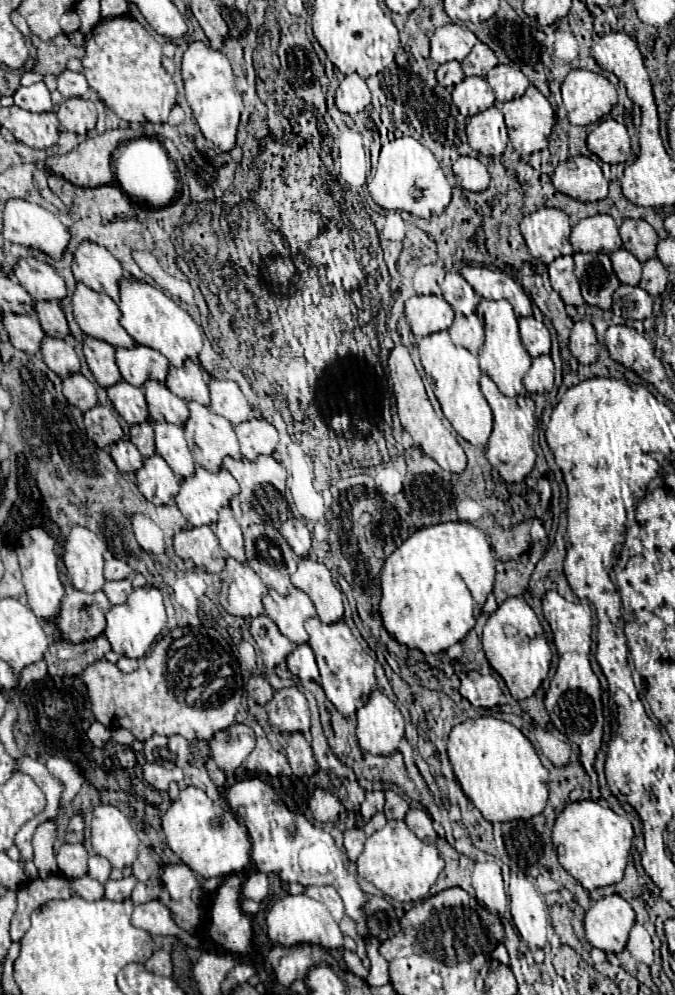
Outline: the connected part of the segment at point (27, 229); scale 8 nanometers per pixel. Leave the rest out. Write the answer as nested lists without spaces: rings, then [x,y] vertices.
[[[10,198],[4,204],[4,230],[2,236],[14,244],[22,244],[22,246],[30,246],[30,248],[38,248],[46,254],[50,254],[52,258],[60,258],[68,246],[70,234],[66,230],[66,226],[48,210],[44,210],[40,204],[32,204],[26,200],[18,200],[18,198]]]

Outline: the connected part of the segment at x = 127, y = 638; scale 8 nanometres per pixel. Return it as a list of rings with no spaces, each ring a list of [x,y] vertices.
[[[136,588],[124,604],[110,608],[110,612],[106,614],[106,622],[108,626],[104,630],[104,636],[112,644],[112,650],[118,652],[120,656],[142,658],[152,646],[152,642],[156,640],[156,636],[166,626],[166,612],[164,612],[160,590],[158,588]]]

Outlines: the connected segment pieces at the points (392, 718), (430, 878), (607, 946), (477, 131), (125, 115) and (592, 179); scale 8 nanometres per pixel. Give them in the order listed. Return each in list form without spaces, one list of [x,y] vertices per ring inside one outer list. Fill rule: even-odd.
[[[378,688],[356,712],[356,736],[360,748],[370,754],[394,754],[404,736],[404,718],[398,706]]]
[[[388,820],[382,830],[376,830],[364,846],[362,856],[356,860],[358,874],[382,890],[388,898],[398,902],[416,902],[428,896],[430,888],[444,870],[444,858],[436,844],[420,840],[404,820]]]
[[[618,894],[592,902],[584,916],[586,940],[604,952],[622,952],[630,928],[634,924],[634,910]]]
[[[490,106],[488,110],[474,114],[466,126],[468,144],[486,156],[498,156],[504,152],[508,144],[506,124],[502,110],[498,106]]]
[[[114,16],[114,18],[102,20],[86,36],[84,48],[86,48],[86,56],[82,58],[84,76],[90,88],[98,92],[98,98],[108,108],[112,108],[118,114],[118,118],[128,122],[144,122],[144,120],[166,122],[168,120],[168,114],[176,104],[178,90],[172,76],[162,66],[162,44],[156,42],[138,20],[134,20],[132,16]]]
[[[574,156],[560,162],[552,174],[552,184],[562,194],[582,202],[596,202],[606,194],[602,170],[588,156]]]

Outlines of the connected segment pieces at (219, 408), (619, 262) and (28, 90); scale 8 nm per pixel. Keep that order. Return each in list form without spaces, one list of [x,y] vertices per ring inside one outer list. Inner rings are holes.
[[[212,378],[208,388],[210,388],[210,408],[216,414],[224,416],[232,424],[240,424],[240,422],[252,418],[254,412],[236,382]]]
[[[618,248],[610,254],[610,260],[614,264],[614,272],[618,276],[618,280],[622,284],[630,284],[630,286],[636,286],[640,282],[640,272],[642,272],[642,264],[638,262],[638,258],[624,250],[624,248]]]
[[[44,82],[32,86],[20,86],[14,94],[14,104],[28,110],[28,112],[48,112],[52,110],[50,90]]]

